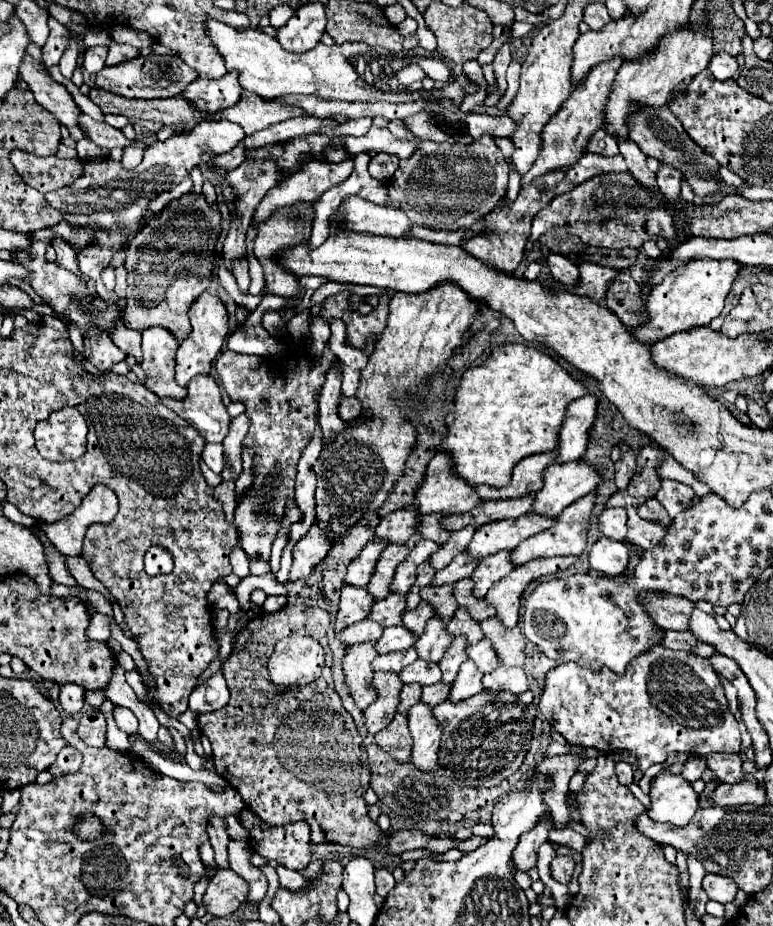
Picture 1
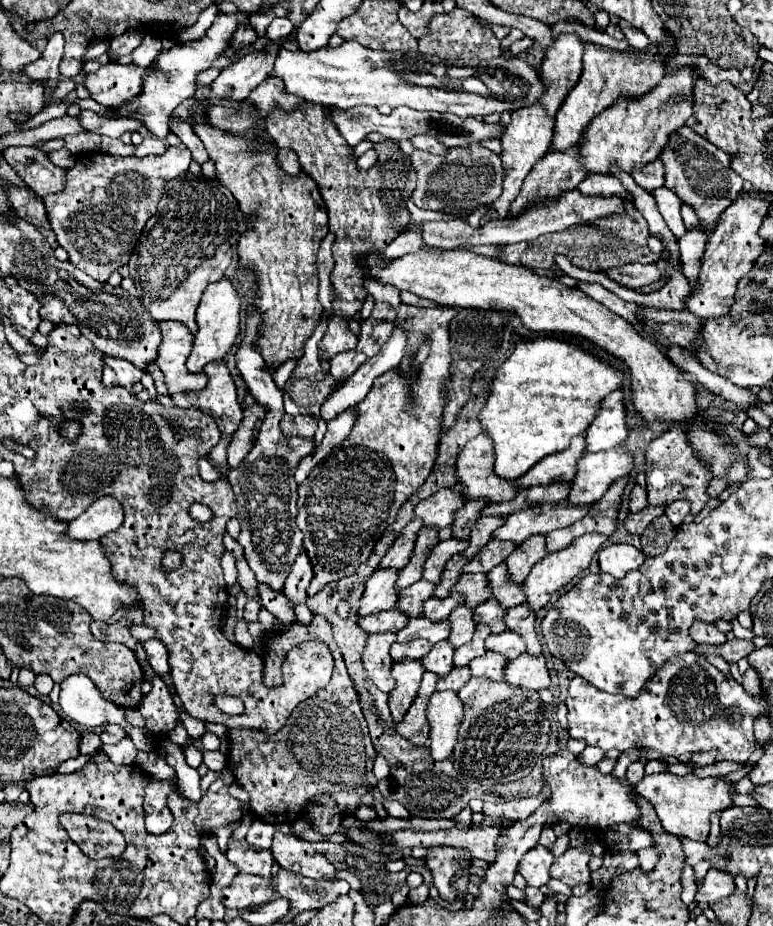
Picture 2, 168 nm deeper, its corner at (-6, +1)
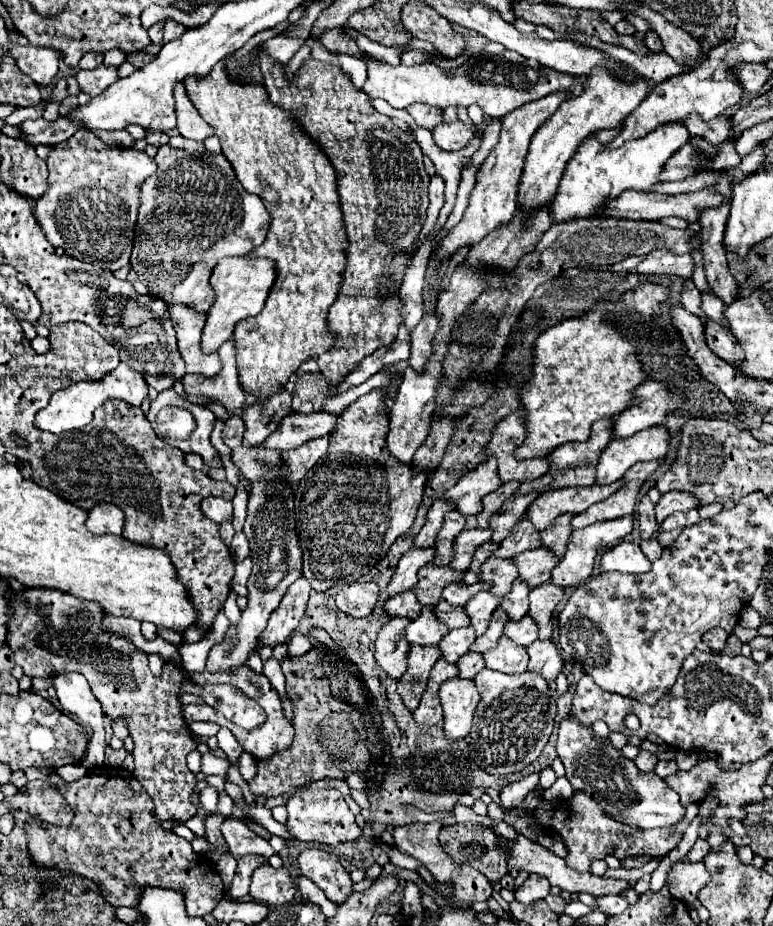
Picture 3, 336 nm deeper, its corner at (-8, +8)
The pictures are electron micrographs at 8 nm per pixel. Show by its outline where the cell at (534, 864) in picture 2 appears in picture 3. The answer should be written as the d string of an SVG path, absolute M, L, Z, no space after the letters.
M530 874L526 878L526 882L514 891L515 899L522 904L530 904L534 900L542 900L550 894L550 882L544 876L538 874Z

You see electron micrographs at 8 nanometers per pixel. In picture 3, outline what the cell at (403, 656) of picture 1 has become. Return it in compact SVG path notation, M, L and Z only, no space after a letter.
M424 606L422 614L410 622L410 626L406 628L406 638L410 644L420 644L420 646L432 646L438 644L438 640L442 640L446 636L448 626L442 624L438 620L438 616L434 614L436 606Z

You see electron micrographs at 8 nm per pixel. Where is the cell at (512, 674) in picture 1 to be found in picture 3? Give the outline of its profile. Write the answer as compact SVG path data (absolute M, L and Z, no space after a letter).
M550 638L548 640L536 640L534 644L530 644L528 654L530 654L528 670L542 672L542 676L546 676L548 682L556 680L558 672L564 666L564 660L562 660L556 644Z

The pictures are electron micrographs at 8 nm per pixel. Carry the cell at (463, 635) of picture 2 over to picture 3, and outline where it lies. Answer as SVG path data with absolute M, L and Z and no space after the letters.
M480 592L476 594L468 604L466 604L466 612L470 616L472 626L476 628L478 636L482 636L482 632L486 632L492 612L502 604L502 598L490 594L490 592Z

